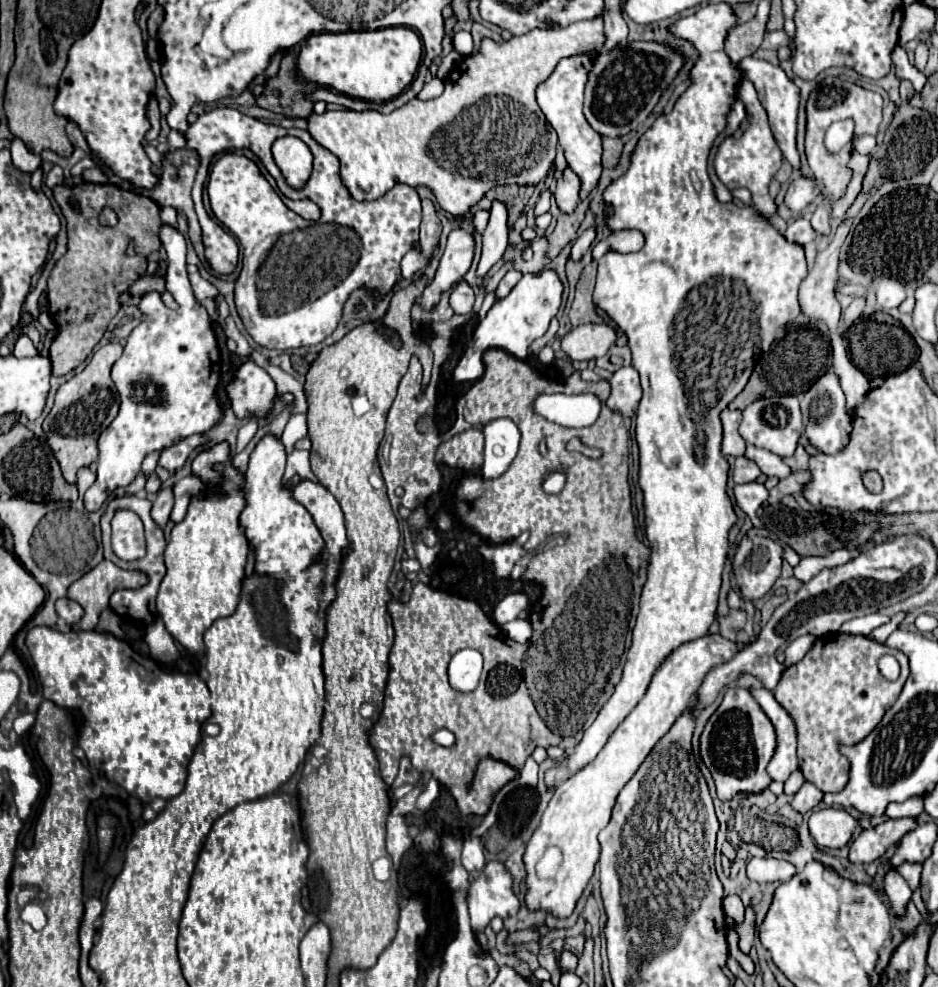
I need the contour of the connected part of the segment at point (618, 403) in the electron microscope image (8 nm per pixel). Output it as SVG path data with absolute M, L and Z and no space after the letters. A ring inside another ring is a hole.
M633 366L619 368L617 372L613 372L609 382L611 382L611 396L607 400L607 406L613 412L619 412L623 418L633 418L643 396L637 370Z

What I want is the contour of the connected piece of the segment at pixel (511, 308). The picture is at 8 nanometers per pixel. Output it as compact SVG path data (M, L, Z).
M543 268L537 274L523 274L523 278L515 284L515 288L505 298L499 298L491 306L487 316L479 322L479 326L473 334L473 340L469 342L467 350L463 352L463 356L455 368L455 380L459 380L459 382L479 380L479 376L483 374L481 356L483 356L483 352L487 352L491 348L505 350L519 358L527 358L527 350L529 350L531 342L535 338L543 336L549 328L551 318L555 318L555 314L561 306L561 294L563 294L563 284L555 270Z

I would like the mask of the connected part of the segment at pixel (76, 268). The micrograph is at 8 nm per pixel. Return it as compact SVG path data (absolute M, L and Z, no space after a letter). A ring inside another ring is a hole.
M83 182L79 186L55 186L53 196L67 218L67 236L69 250L57 260L49 276L49 312L57 324L57 336L51 344L49 358L53 364L55 376L65 376L75 370L95 348L95 344L105 334L111 318L117 310L131 298L131 284L145 274L147 260L145 256L159 250L161 242L157 238L161 220L159 206L149 196L121 190L113 184L91 184ZM73 202L79 204L79 210L73 210ZM111 206L119 218L117 226L101 226L97 216L99 212ZM129 232L141 232L141 262L127 256Z

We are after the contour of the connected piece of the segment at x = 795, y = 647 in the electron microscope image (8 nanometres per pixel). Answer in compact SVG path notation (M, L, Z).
M801 636L801 638L793 640L793 642L785 648L785 666L789 668L789 666L797 664L797 662L807 654L807 650L813 646L813 642L815 642L813 636Z

